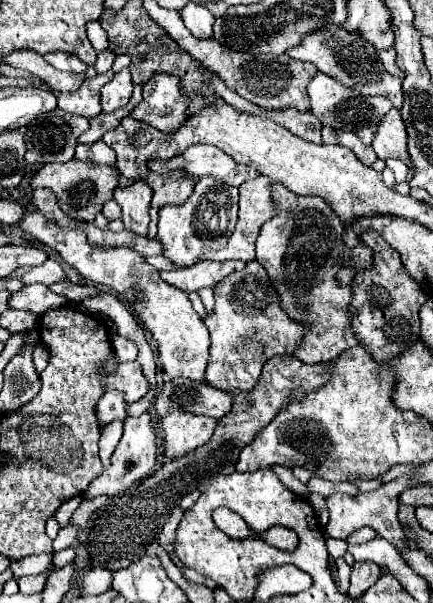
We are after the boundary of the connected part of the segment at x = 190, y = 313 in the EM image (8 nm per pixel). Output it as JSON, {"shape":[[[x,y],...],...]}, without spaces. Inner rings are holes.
{"shape":[[[40,210],[26,212],[20,220],[20,230],[34,240],[54,248],[64,262],[74,266],[86,280],[108,286],[118,294],[124,294],[128,302],[132,302],[134,312],[142,318],[144,326],[152,332],[152,338],[158,342],[158,362],[162,370],[170,378],[190,378],[190,380],[204,380],[204,370],[208,362],[208,348],[210,338],[204,322],[192,308],[188,294],[176,290],[174,286],[166,284],[160,278],[160,272],[150,266],[140,252],[128,246],[118,248],[98,248],[92,246],[84,234],[84,230],[62,228],[60,224],[48,220]]]}

